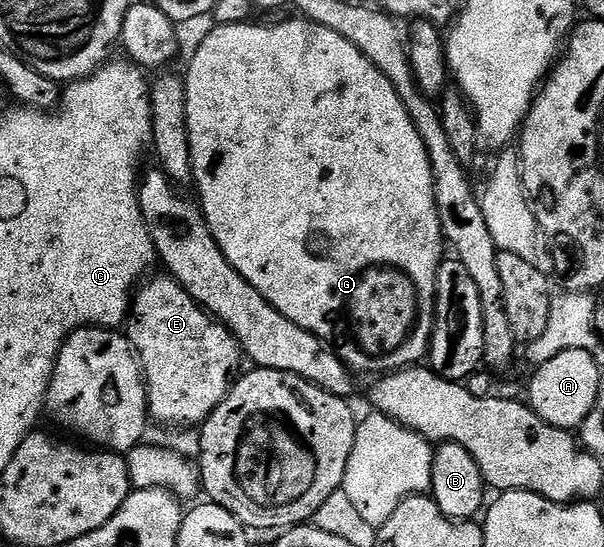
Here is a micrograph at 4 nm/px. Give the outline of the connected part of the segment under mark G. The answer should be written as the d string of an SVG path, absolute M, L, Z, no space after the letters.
M302 17L294 18L289 20L288 23L275 23L272 27L254 27L254 22L251 21L246 23L225 23L216 26L214 28L216 31L209 32L200 41L199 48L196 49L195 56L191 59L191 64L188 65L187 71L185 70L191 177L193 187L199 190L197 202L205 217L208 229L213 233L217 245L223 250L223 256L229 261L229 265L233 265L233 269L237 269L237 273L241 273L241 277L245 277L245 281L249 281L249 285L253 285L253 289L257 289L257 293L261 293L261 297L265 297L265 301L269 301L269 305L273 305L273 309L277 309L277 313L289 317L289 321L293 321L293 325L301 325L301 329L313 333L322 343L332 347L343 364L360 376L363 374L371 375L370 377L378 377L392 371L402 371L405 367L422 364L428 358L431 349L431 330L435 324L437 273L439 272L440 263L445 258L445 240L443 230L441 229L441 221L437 217L429 153L425 153L425 141L421 141L421 133L417 133L417 129L413 125L413 121L397 93L397 89L393 89L393 85L385 77L385 73L381 73L381 69L377 69L377 65L373 65L373 61L369 61L369 57L365 57L361 53L361 49L357 49L349 41L345 41L345 37L341 37L341 33L333 33L333 29L325 29L316 23L309 23Z

